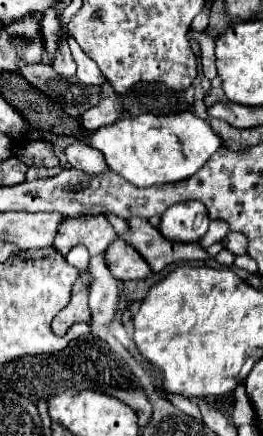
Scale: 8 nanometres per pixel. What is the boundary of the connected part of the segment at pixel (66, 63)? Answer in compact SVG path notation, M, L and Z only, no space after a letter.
M63 33L63 39L59 41L59 51L57 51L57 55L55 55L55 65L53 65L53 69L55 69L59 75L63 75L63 77L73 77L73 75L75 75L77 65L75 65L73 57L71 57L71 51L69 51L69 45L67 45L67 35L65 35L65 33Z

